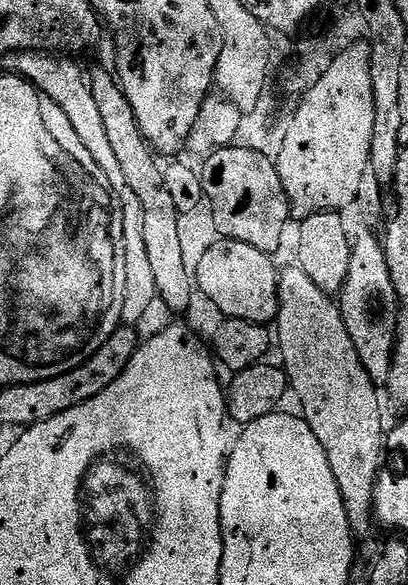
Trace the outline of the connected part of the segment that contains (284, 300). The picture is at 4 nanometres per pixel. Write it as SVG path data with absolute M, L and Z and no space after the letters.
M300 267L282 268L277 284L279 304L275 326L275 341L281 344L283 368L289 378L290 386L297 389L301 400L300 412L305 421L315 431L315 439L323 443L327 459L339 483L343 501L347 507L347 519L353 529L354 538L361 539L375 526L373 496L376 493L377 477L383 472L387 461L387 424L381 418L381 401L377 398L378 386L367 375L359 355L349 338L345 320L341 318L338 302L330 294L324 293Z

